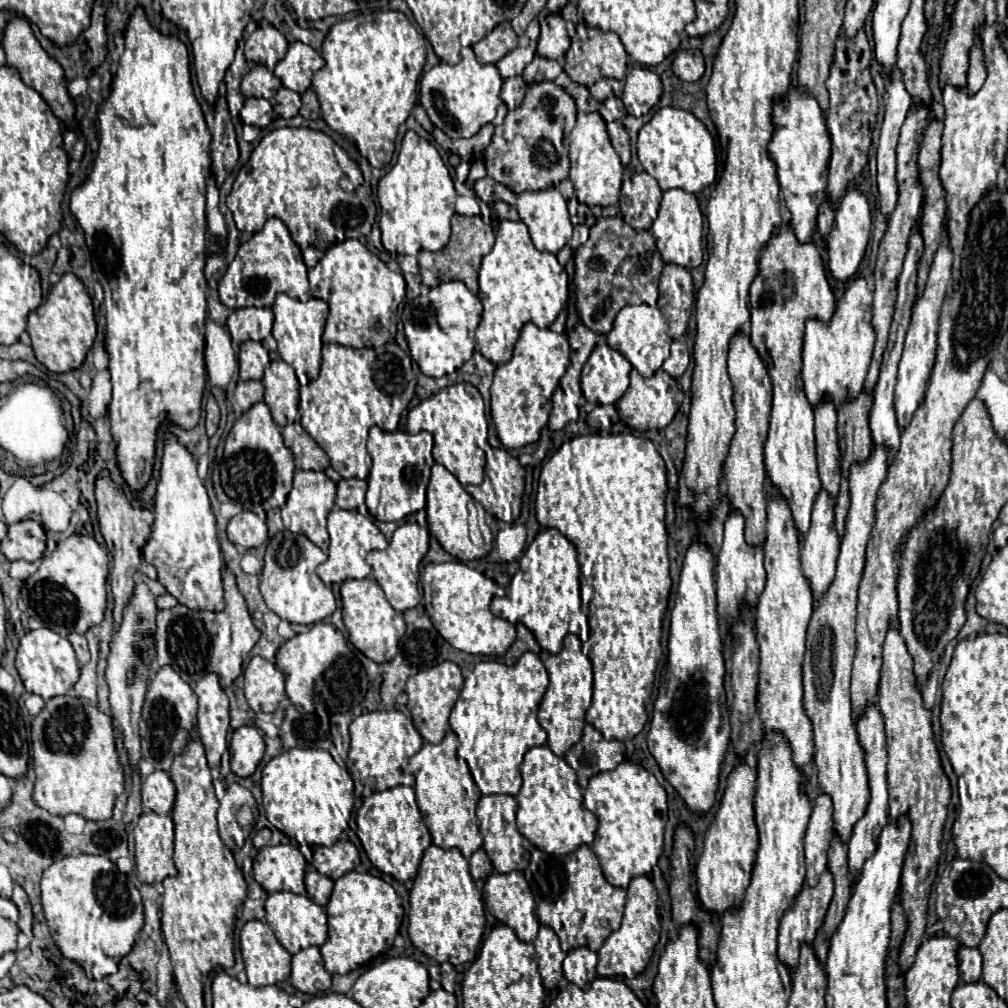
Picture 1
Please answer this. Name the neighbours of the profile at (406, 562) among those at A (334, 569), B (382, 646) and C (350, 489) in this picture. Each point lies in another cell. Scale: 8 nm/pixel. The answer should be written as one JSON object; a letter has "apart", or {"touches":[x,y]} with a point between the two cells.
{"A":{"touches":[370,551]},"B":{"touches":[385,595]},"C":"apart"}

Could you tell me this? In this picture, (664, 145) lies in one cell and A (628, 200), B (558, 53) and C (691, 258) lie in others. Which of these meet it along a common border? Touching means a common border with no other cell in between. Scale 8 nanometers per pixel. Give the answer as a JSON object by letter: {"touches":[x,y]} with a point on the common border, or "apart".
{"A":{"touches":[652,177]},"B":"apart","C":{"touches":[681,189]}}

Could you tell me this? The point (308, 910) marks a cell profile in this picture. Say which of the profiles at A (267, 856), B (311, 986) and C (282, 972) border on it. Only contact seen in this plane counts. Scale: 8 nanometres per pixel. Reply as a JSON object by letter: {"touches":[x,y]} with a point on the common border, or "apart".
{"A":{"touches":[288,891]},"B":{"touches":[305,948]},"C":{"touches":[277,938]}}

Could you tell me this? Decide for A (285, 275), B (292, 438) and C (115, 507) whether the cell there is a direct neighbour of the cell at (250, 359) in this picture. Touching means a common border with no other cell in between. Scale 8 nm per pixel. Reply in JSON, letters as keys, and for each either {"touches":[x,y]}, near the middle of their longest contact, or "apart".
{"A":"apart","B":"apart","C":"apart"}

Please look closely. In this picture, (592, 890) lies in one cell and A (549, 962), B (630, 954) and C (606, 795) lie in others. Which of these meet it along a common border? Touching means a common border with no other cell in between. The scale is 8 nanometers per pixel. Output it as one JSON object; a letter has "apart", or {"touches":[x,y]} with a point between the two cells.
{"A":{"touches":[555,935]},"B":{"touches":[620,923]},"C":{"touches":[603,872]}}

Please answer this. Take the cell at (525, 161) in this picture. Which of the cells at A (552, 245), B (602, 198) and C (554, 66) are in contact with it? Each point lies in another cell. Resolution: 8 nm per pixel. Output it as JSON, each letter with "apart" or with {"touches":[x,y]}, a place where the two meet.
{"A":{"touches":[537,191]},"B":{"touches":[568,150]},"C":{"touches":[541,81]}}

